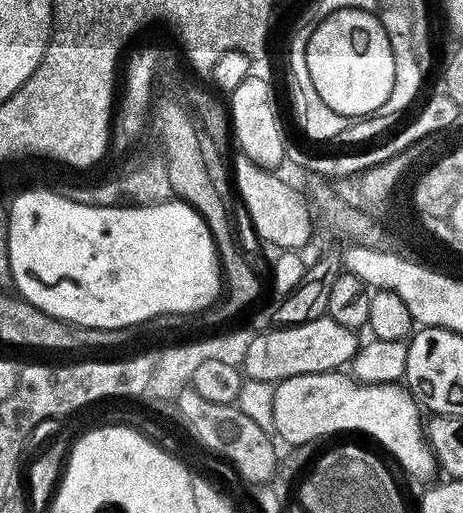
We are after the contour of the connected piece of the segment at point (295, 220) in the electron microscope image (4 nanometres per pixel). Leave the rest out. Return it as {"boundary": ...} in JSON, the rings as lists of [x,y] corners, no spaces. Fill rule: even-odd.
{"boundary":[[[244,154],[237,155],[233,164],[235,186],[243,200],[247,214],[256,234],[265,242],[277,247],[277,250],[299,252],[305,247],[315,224],[311,206],[302,189],[295,189],[270,169],[257,166]]]}

